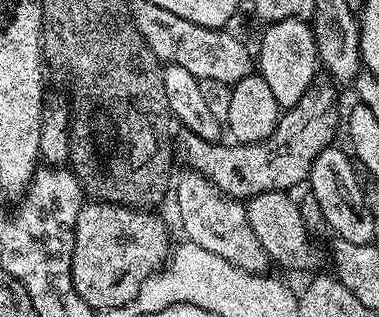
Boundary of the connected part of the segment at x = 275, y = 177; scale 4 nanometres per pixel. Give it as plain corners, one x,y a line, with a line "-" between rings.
318,76
313,83
303,92
303,100
292,106
290,110
284,111
277,119
277,127
262,142
246,142
244,144
228,144
221,146
220,141
208,142
192,133
182,133
175,142
175,154
178,159
186,162
188,169
194,174
201,174
219,192
223,192
234,200
248,200
263,192
275,192
276,190
292,191
292,186
297,186
309,177
311,164
315,164
315,156
326,148
334,145
337,134
337,93
338,87
328,77

